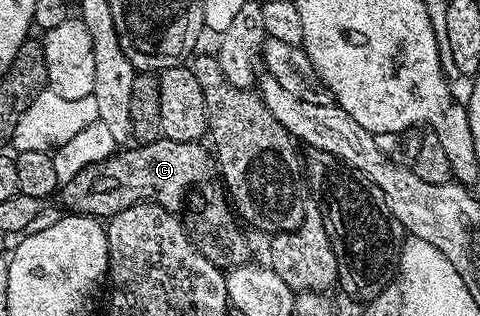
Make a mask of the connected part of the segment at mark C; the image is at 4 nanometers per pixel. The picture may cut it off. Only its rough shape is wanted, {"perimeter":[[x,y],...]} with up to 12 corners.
{"perimeter":[[201,141],[125,147],[64,182],[73,215],[186,208],[214,176]]}

